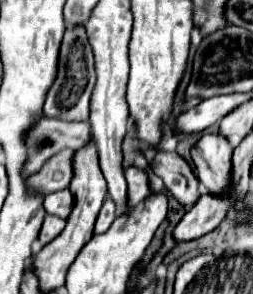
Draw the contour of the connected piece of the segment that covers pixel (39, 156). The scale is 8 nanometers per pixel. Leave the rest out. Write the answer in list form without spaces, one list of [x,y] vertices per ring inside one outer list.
[[[39,119],[25,133],[27,163],[23,165],[23,175],[33,175],[43,167],[47,159],[63,149],[79,149],[87,139],[91,139],[91,127],[87,123],[67,123],[61,119]]]

